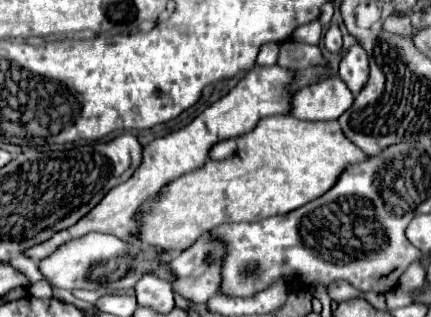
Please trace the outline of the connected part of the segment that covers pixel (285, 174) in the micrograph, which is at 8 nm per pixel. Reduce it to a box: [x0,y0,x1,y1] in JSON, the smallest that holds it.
[140,116,368,256]

